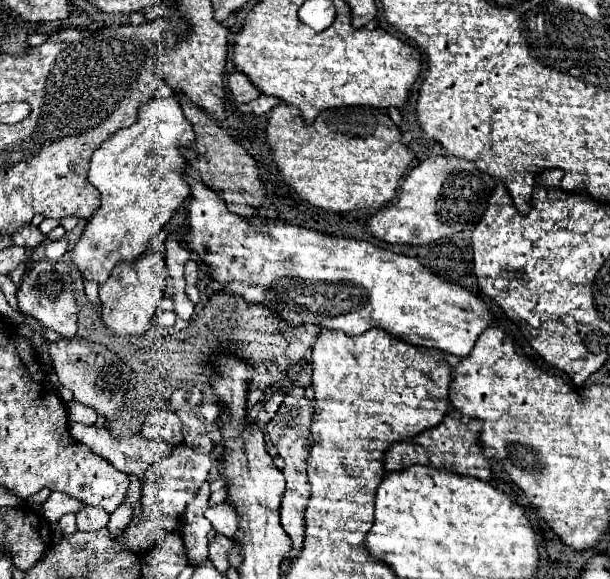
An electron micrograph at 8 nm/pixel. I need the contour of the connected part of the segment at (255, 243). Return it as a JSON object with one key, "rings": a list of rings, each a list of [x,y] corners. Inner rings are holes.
{"rings":[[[186,176],[186,180],[192,188],[188,208],[190,230],[186,236],[188,246],[200,256],[202,262],[212,268],[212,278],[220,286],[230,288],[234,294],[244,296],[248,302],[258,302],[278,312],[290,326],[310,322],[328,330],[342,330],[356,336],[370,328],[384,328],[388,334],[404,338],[408,344],[438,348],[442,352],[464,358],[474,348],[478,336],[494,324],[494,316],[486,308],[484,300],[458,284],[440,280],[416,258],[396,254],[372,242],[328,236],[280,222],[266,222],[262,230],[254,230],[250,220],[228,212],[226,204],[214,190],[194,180],[192,176]]]}

